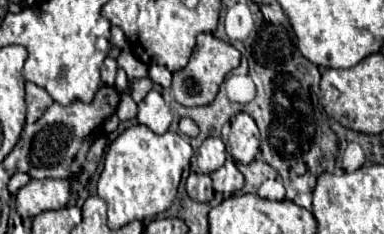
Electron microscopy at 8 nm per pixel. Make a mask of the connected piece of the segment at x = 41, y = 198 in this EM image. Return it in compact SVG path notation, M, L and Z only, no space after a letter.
M31 179L17 193L17 213L35 217L49 209L61 209L71 197L71 179Z

